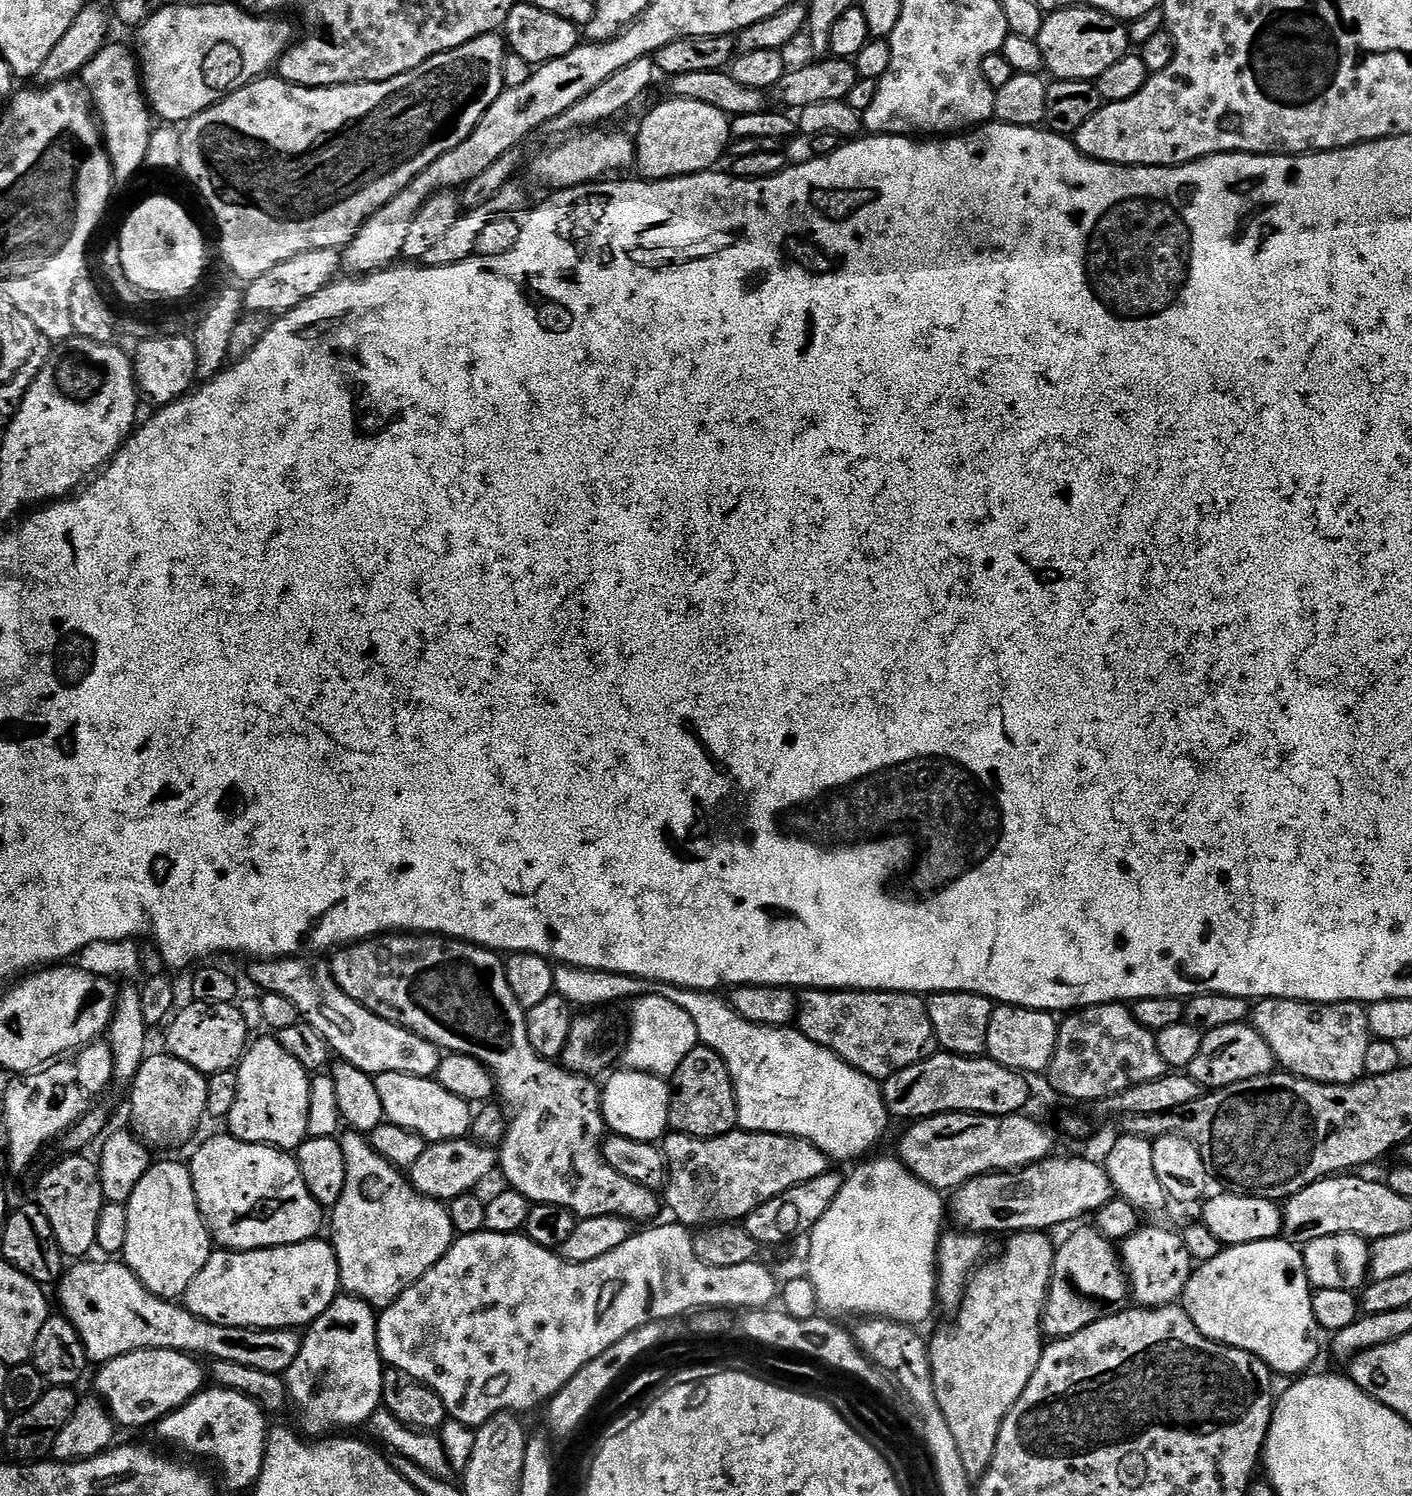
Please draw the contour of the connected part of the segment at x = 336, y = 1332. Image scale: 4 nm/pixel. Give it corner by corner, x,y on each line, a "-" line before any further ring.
341,1294
303,1333
300,1353
288,1367
286,1383
291,1403
300,1415
299,1431
305,1437
324,1438
335,1433
335,1428
367,1425
381,1407
386,1365
378,1350
377,1319
371,1304

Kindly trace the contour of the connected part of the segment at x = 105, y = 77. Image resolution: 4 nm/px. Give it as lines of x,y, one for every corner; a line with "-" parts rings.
115,42
105,44
84,67
82,83
104,133
104,145
108,148
113,177
117,181
128,180
139,168
145,167
146,146
150,146
154,127
154,116
144,94
133,49

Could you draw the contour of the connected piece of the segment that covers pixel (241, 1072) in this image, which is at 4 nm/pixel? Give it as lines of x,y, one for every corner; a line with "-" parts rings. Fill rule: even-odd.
268,1036
262,1037
261,1040
253,1039
235,1069
238,1078
238,1098
234,1098
234,1110
230,1110
226,1117
227,1131
234,1139
247,1144
266,1144
269,1148
295,1150
310,1136
310,1074
305,1068
298,1066
298,1061
291,1054
282,1050
279,1039

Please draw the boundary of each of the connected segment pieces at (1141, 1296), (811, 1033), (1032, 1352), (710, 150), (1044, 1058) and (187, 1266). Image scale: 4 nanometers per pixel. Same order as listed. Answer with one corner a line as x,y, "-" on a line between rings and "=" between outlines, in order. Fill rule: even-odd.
1137,1227
1125,1237
1118,1251
1128,1277
1130,1296
1145,1308
1172,1306
1183,1297
1184,1288
1194,1271
1194,1259
1188,1253
1184,1237
1168,1228
=
810,988
799,993
796,1020
798,1031
810,1038
810,1042
829,1048
838,1058
877,1082
933,1055
937,1047
925,997
915,992
=
1043,1231
1039,1232
1013,1232
1007,1237
1004,1244
1004,1253
1000,1260
989,1259
981,1263
976,1271
968,1278
967,1287
964,1289
964,1296
960,1299
959,1307
955,1309
956,1325
949,1332
940,1332
928,1344
928,1361
932,1371
932,1381
934,1382
934,1394
938,1398
938,1406
946,1418
946,1426
950,1426
950,1434
954,1434
954,1442
958,1442
958,1454
962,1454
962,1466
966,1466
969,1477
979,1478
984,1475
986,1469
994,1456
998,1434
1006,1414
1018,1402
1022,1390
1030,1382
1034,1370
1038,1366
1041,1354
1046,1347
1046,1337
1042,1331
1042,1321
1044,1319
1044,1304
1048,1300
1048,1287
1052,1281
1052,1262
1054,1259
1054,1244
1047,1240
=
665,99
665,104
652,108
640,124
640,133
635,133
635,167
640,168
643,179
673,180
676,176
693,176
717,167
733,139
732,120
722,110
706,106
706,102
=
1015,1004
993,1007
990,1026
986,1034
986,1055
989,1060
998,1062
1007,1068
1013,1068
1015,1072
1025,1074
1033,1074
1032,1072
1047,1073
1048,1064
1056,1049
1057,1027
1057,1017
1050,1012
1039,1012
1033,1008
1017,1008
=
164,1160
153,1163
151,1168
142,1174
142,1182
134,1186
134,1194
130,1194
127,1205
128,1221
126,1222
126,1246
122,1253
123,1263
133,1272
155,1296
175,1301
183,1297
184,1291
194,1282
198,1270
206,1266
206,1262
214,1251
214,1241
208,1231
208,1223
200,1212
194,1194
192,1169
187,1163
179,1164
176,1160

